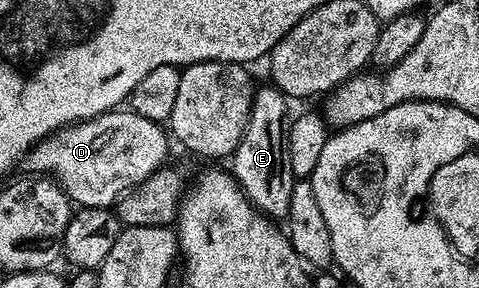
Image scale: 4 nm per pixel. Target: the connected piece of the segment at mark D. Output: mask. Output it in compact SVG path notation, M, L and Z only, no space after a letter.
M111 110L54 132L26 154L24 168L30 174L55 174L62 189L75 205L84 208L110 208L167 163L166 155L170 152L170 144L172 145L171 137L159 121L140 118L140 114L129 110Z

